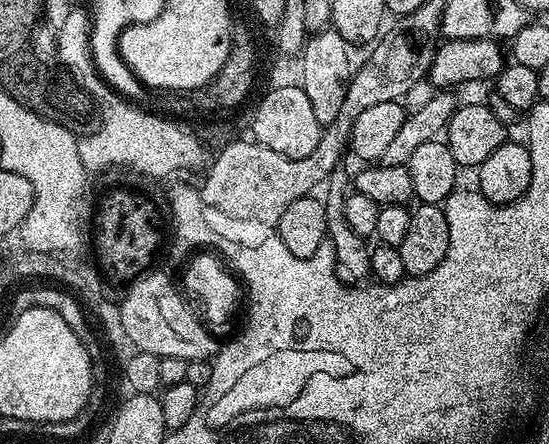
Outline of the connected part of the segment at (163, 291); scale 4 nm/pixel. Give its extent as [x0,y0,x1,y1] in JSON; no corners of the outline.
[119,270,220,360]

